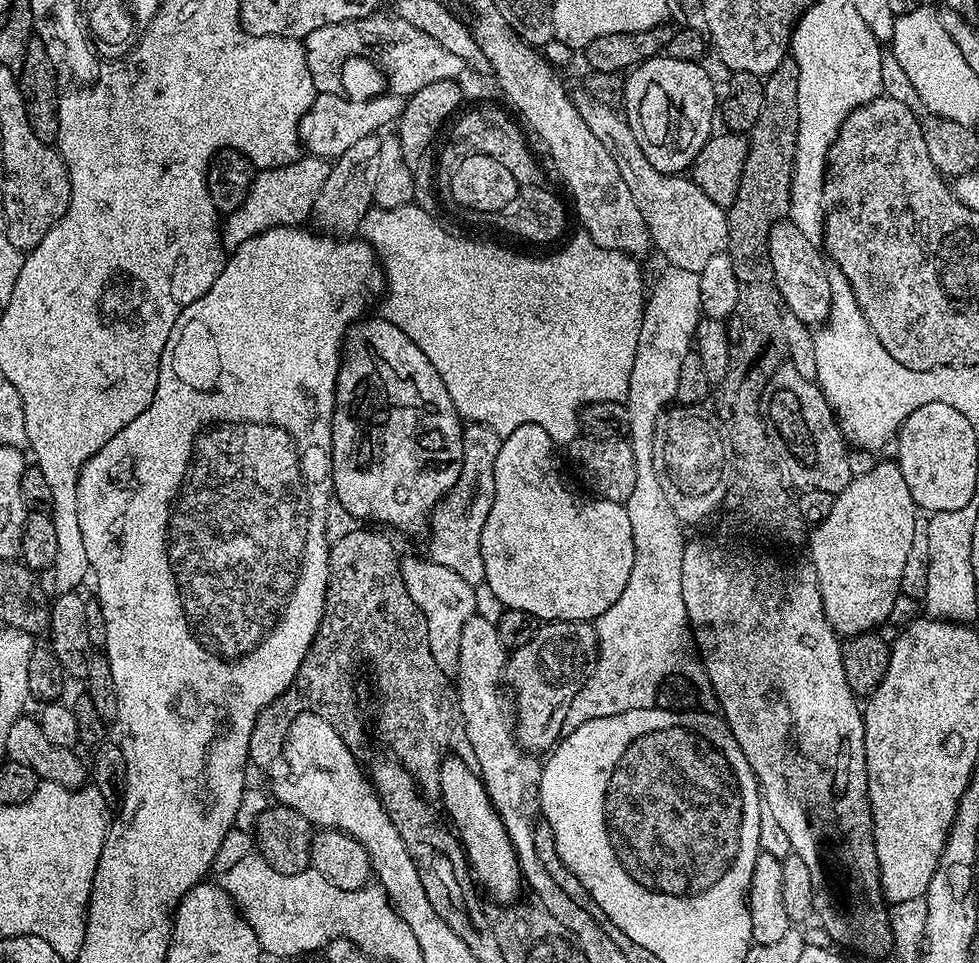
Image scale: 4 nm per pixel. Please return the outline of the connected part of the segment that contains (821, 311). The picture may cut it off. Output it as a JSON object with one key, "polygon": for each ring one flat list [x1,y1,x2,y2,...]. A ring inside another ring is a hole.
{"polygon":[[787,218,773,224,768,239,768,253,770,266,774,266,774,282,780,291,783,307,798,314,798,318,802,318,802,322,809,326,823,325,830,314,832,301,825,253]]}

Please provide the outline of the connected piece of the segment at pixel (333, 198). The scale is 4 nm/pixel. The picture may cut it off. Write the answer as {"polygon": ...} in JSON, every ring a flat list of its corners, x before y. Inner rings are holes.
{"polygon":[[379,135,358,138,350,150,331,161,330,176,323,183,321,193,318,194,314,207,314,219,321,224,319,227,328,234,352,234,361,227,364,215,373,207,375,198,373,189,373,174,376,169],[340,232,340,233,336,233]]}

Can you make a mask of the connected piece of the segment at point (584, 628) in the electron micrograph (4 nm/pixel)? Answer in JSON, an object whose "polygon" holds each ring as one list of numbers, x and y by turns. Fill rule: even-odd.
{"polygon":[[583,620,541,623,526,646,511,649,506,660,506,684,508,680,507,687,510,692,512,687,514,697,516,738,527,751,547,753,561,739,566,728,566,710,583,686,597,651,596,629]]}

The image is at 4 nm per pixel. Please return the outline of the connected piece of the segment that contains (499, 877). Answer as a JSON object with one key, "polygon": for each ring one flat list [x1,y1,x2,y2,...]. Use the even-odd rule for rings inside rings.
{"polygon":[[449,755,440,763,438,781,440,780,440,796,444,799,443,811,446,816,448,811,447,819,460,843,464,845,464,855,468,858,475,883,482,888,484,884,483,891,488,891,500,906,508,906,521,899,522,877,516,851,512,849,502,818,492,805,492,799,488,797,484,781,480,779,477,769,465,760]]}

